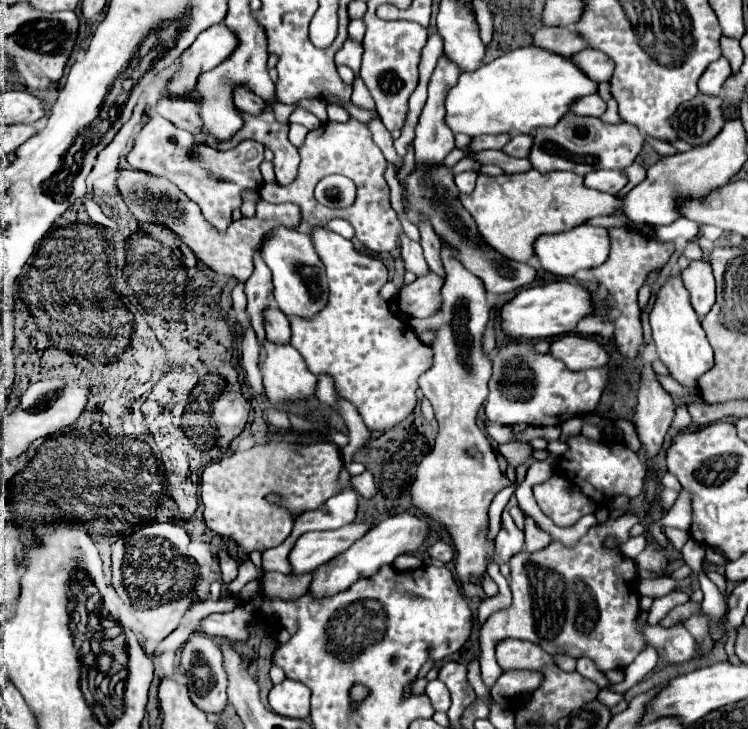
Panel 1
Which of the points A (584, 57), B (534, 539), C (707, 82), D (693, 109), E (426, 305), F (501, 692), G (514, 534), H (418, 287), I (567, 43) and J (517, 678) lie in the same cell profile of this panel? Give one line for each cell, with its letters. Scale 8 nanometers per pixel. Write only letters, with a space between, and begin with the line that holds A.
A
B
C
D
E H
F J
G
I

